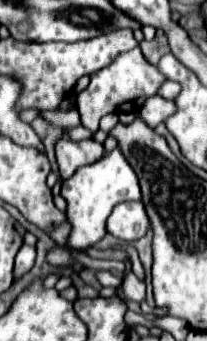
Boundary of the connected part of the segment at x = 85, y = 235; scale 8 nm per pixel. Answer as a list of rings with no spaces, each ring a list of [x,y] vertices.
[[[116,146],[114,150],[104,152],[104,156],[98,162],[78,168],[74,176],[62,182],[62,196],[68,202],[66,216],[68,216],[68,222],[72,224],[72,234],[68,238],[70,248],[84,250],[88,246],[94,246],[106,234],[106,218],[110,216],[114,204],[140,198],[136,172],[128,162],[122,162],[122,160],[124,160],[124,154]]]

